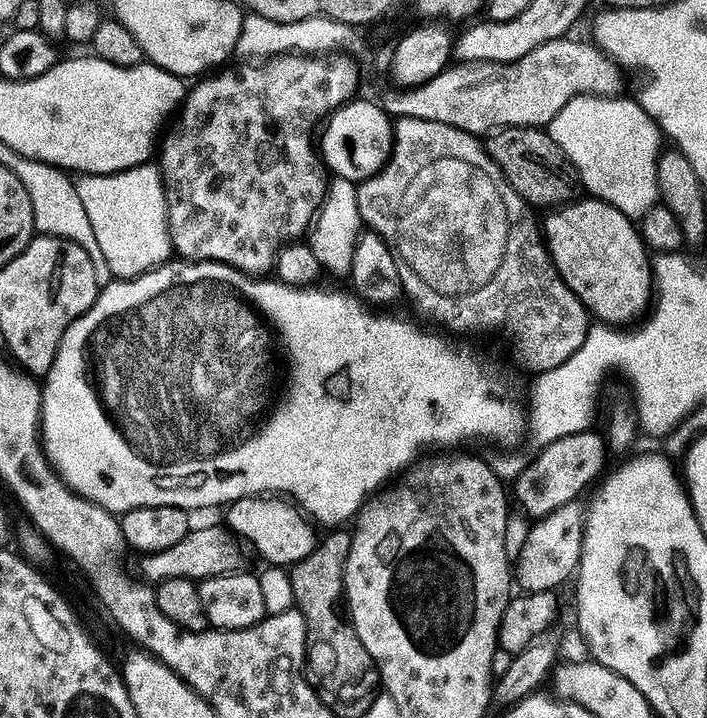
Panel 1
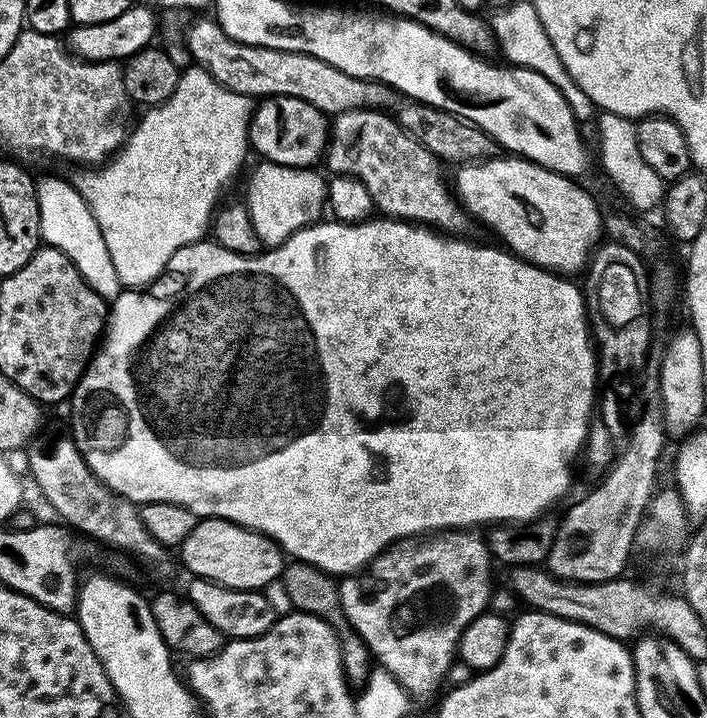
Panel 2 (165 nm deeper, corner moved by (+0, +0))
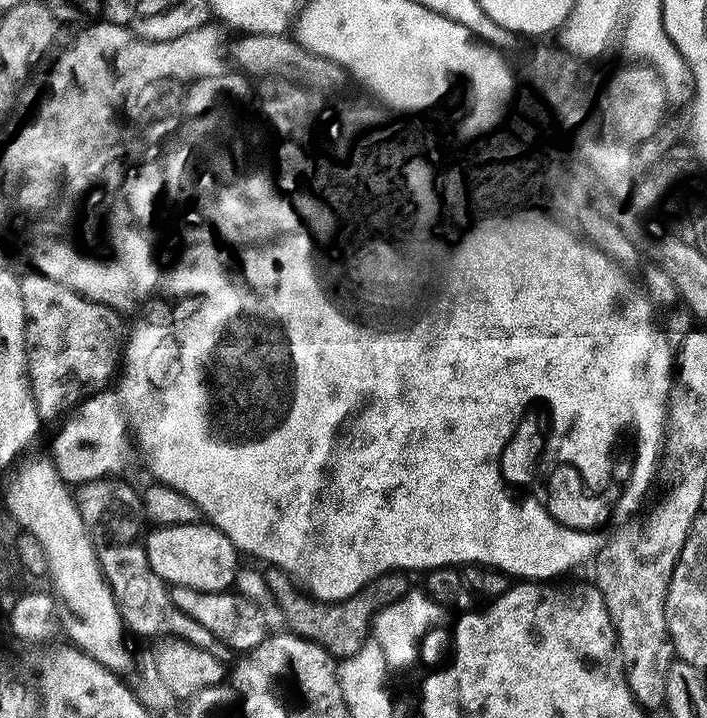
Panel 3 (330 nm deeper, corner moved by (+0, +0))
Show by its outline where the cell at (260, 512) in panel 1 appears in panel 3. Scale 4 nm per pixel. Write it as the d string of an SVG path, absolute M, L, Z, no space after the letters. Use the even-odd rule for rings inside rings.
M201 522L190 526L156 528L153 533L153 536L151 533L147 537L150 564L154 566L154 572L173 589L189 588L199 592L226 592L237 587L242 571L242 565L240 565L242 553L236 549L234 542L230 542L230 538L226 538L226 534L222 534L211 524Z

